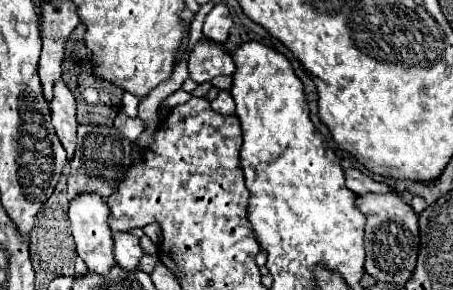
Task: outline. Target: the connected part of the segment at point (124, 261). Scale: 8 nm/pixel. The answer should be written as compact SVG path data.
M115 232L113 246L115 246L115 262L125 270L135 270L139 264L139 258L143 256L139 238L129 232Z

